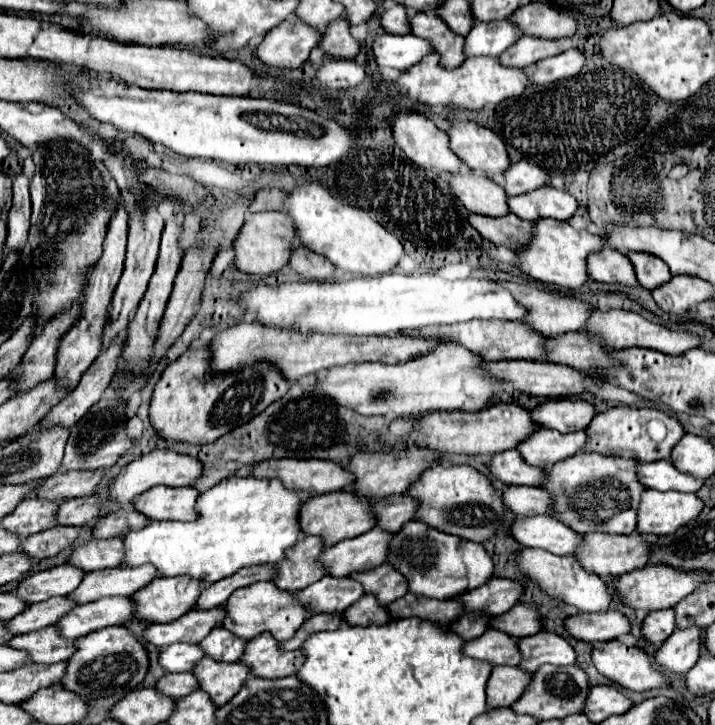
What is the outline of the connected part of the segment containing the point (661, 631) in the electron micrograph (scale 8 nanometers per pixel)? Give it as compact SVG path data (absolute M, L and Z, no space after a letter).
M673 608L655 610L655 612L649 612L643 622L643 636L649 642L653 642L655 646L659 646L663 640L667 640L673 634L675 628L677 628L677 624L675 624Z

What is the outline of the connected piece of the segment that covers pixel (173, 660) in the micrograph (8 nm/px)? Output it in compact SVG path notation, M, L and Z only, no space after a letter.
M171 644L161 652L159 664L167 672L191 672L203 656L205 652L199 644Z

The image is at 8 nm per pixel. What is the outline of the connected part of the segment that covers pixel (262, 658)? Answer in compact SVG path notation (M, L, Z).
M265 632L257 636L257 640L247 642L241 662L245 662L251 668L253 676L285 678L297 674L297 670L305 662L305 654L303 650L283 652L279 648L279 642L273 636L269 636L269 632Z

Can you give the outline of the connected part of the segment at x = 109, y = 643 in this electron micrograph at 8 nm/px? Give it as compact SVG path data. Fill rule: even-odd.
M123 626L103 628L91 636L77 640L77 652L69 658L69 668L65 672L65 688L79 692L87 700L97 700L113 696L119 692L135 690L143 682L149 668L149 654L139 638Z

